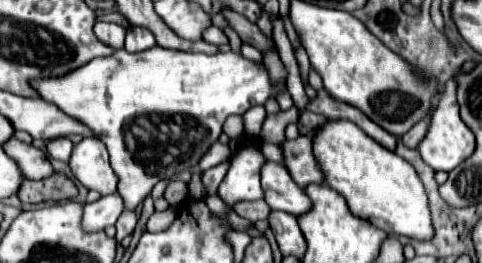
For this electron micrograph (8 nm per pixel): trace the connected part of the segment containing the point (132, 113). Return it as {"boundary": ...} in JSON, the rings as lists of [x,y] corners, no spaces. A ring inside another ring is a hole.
{"boundary":[[[154,46],[136,54],[116,50],[112,56],[94,58],[66,76],[36,80],[36,90],[40,90],[40,96],[46,102],[56,104],[68,116],[82,120],[106,144],[112,170],[120,178],[118,194],[124,198],[124,210],[136,212],[138,204],[152,192],[154,184],[198,164],[202,154],[218,140],[228,116],[242,116],[252,106],[264,106],[270,98],[276,98],[286,90],[286,82],[272,82],[264,62],[248,60],[232,50],[202,54]]]}

